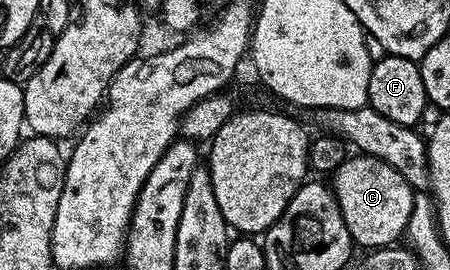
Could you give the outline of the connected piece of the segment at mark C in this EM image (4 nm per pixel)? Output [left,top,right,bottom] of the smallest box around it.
[329,154,417,250]

